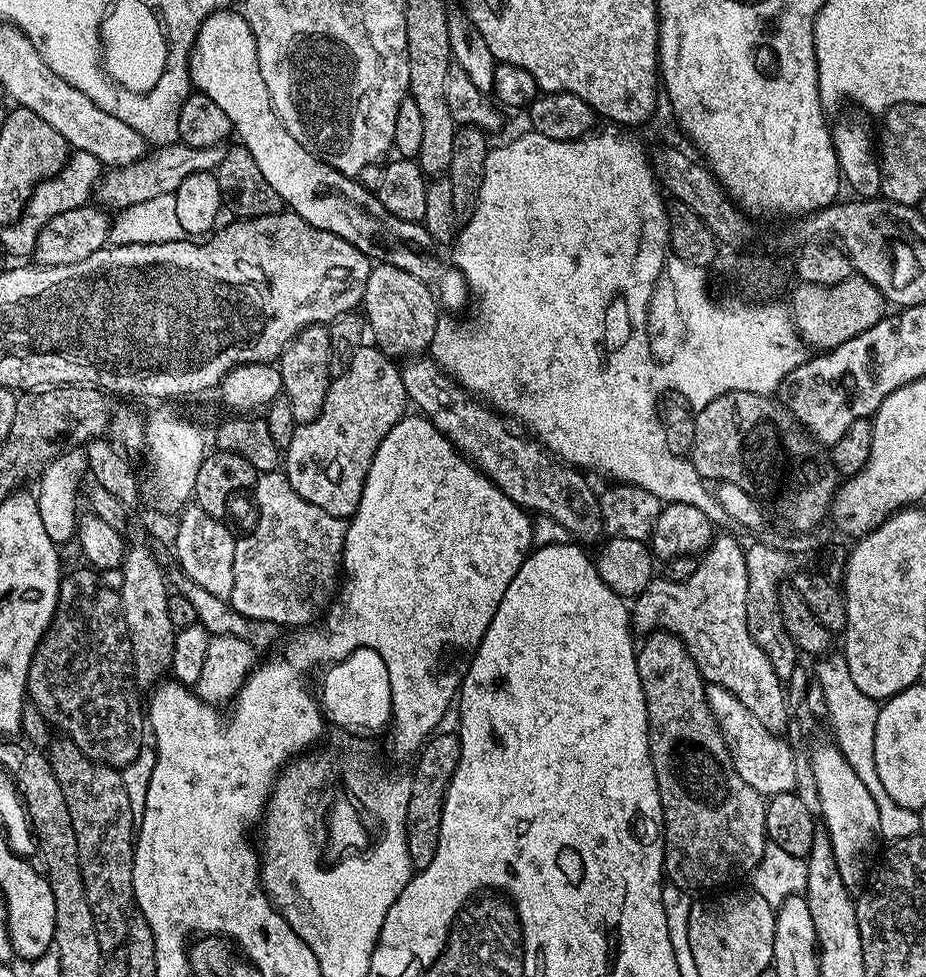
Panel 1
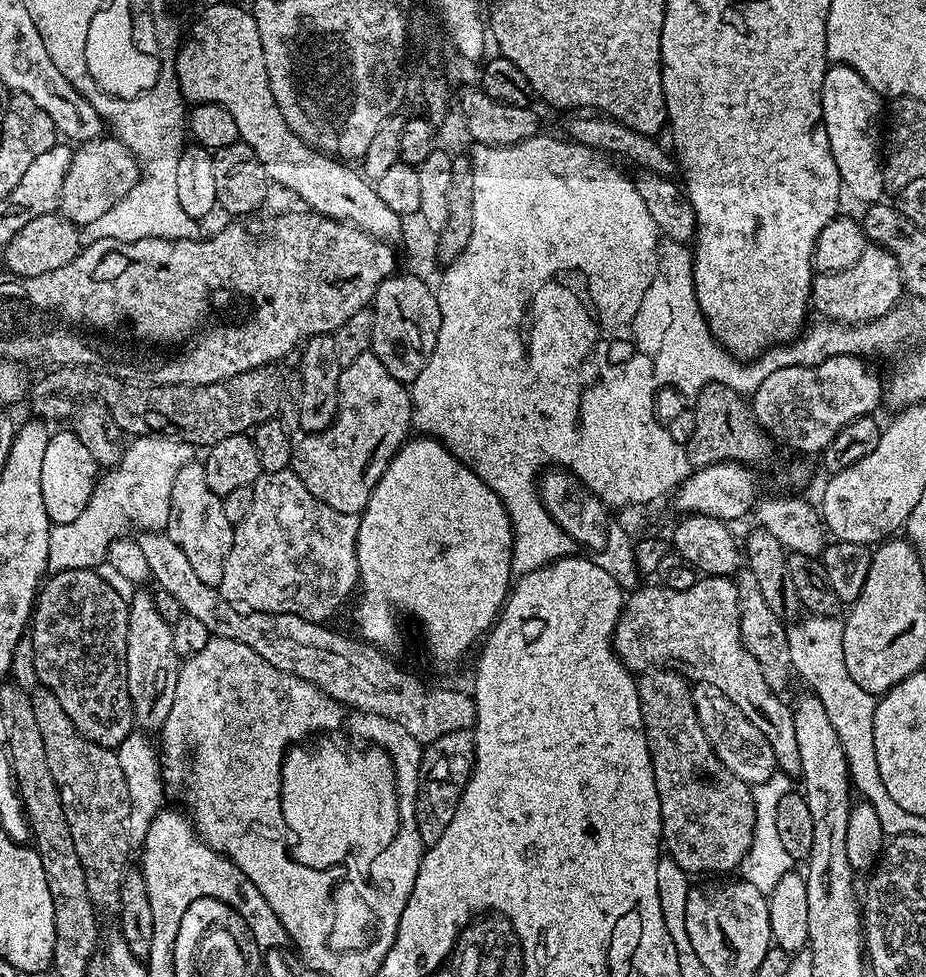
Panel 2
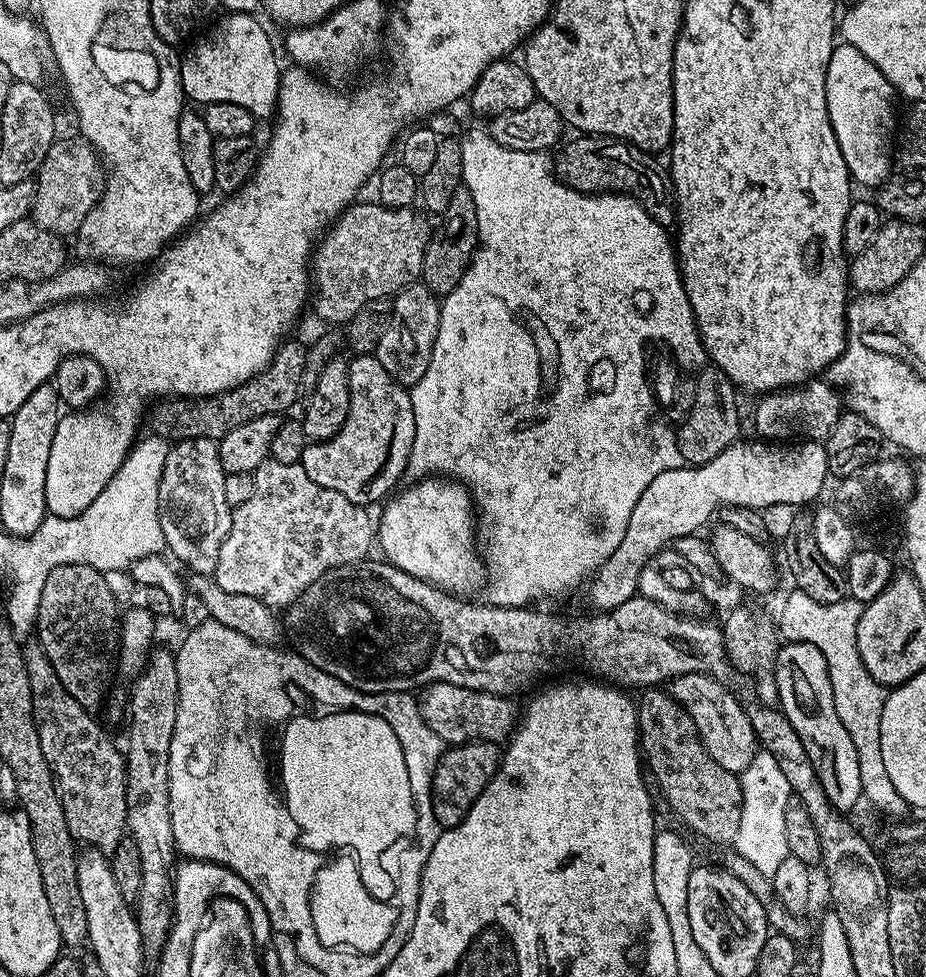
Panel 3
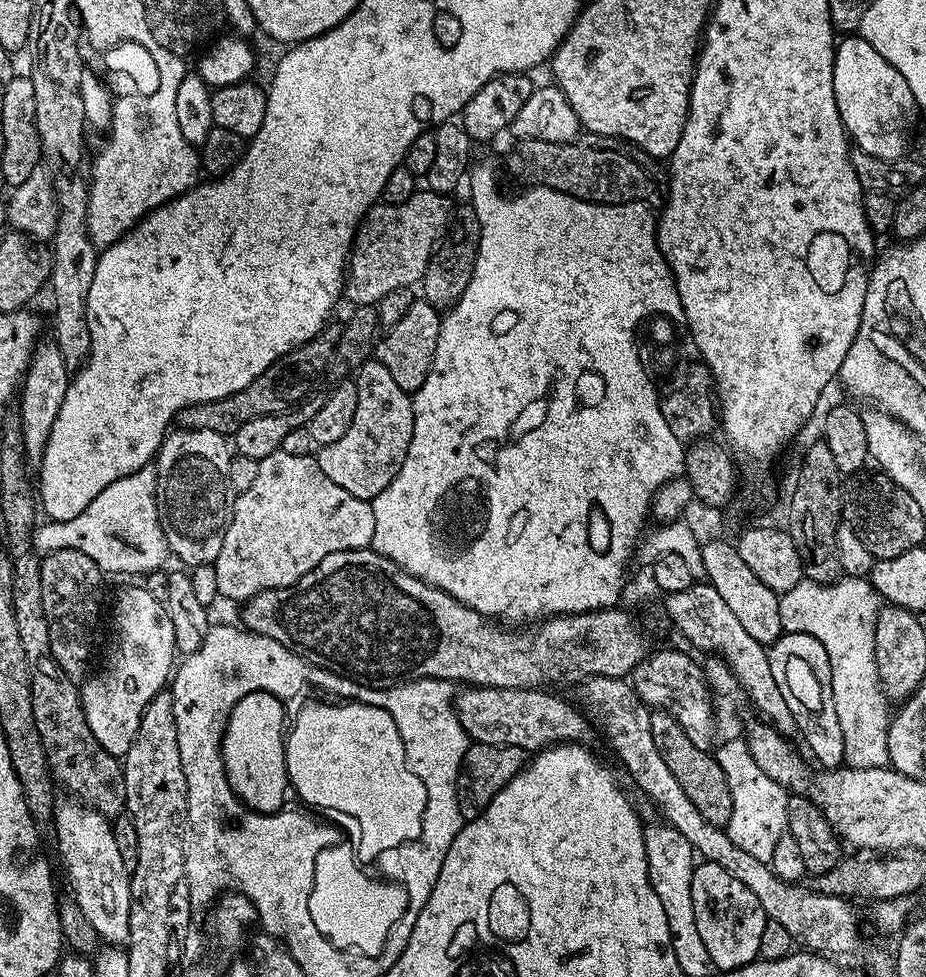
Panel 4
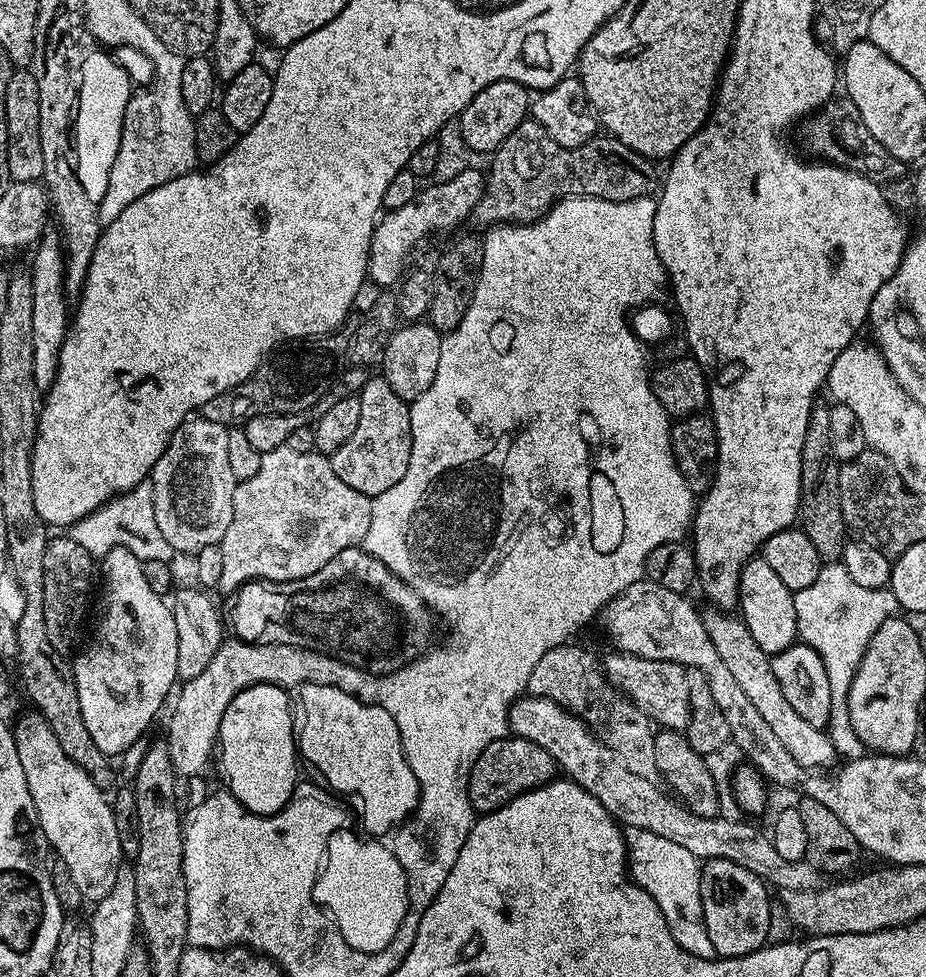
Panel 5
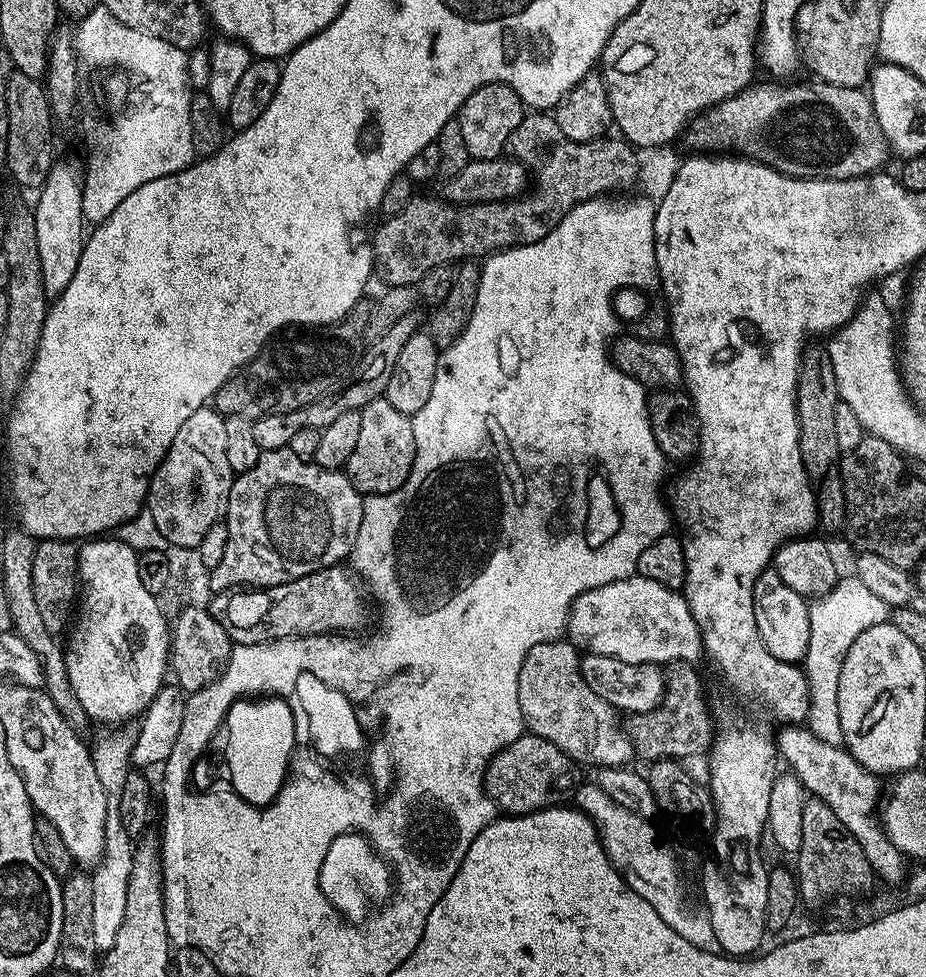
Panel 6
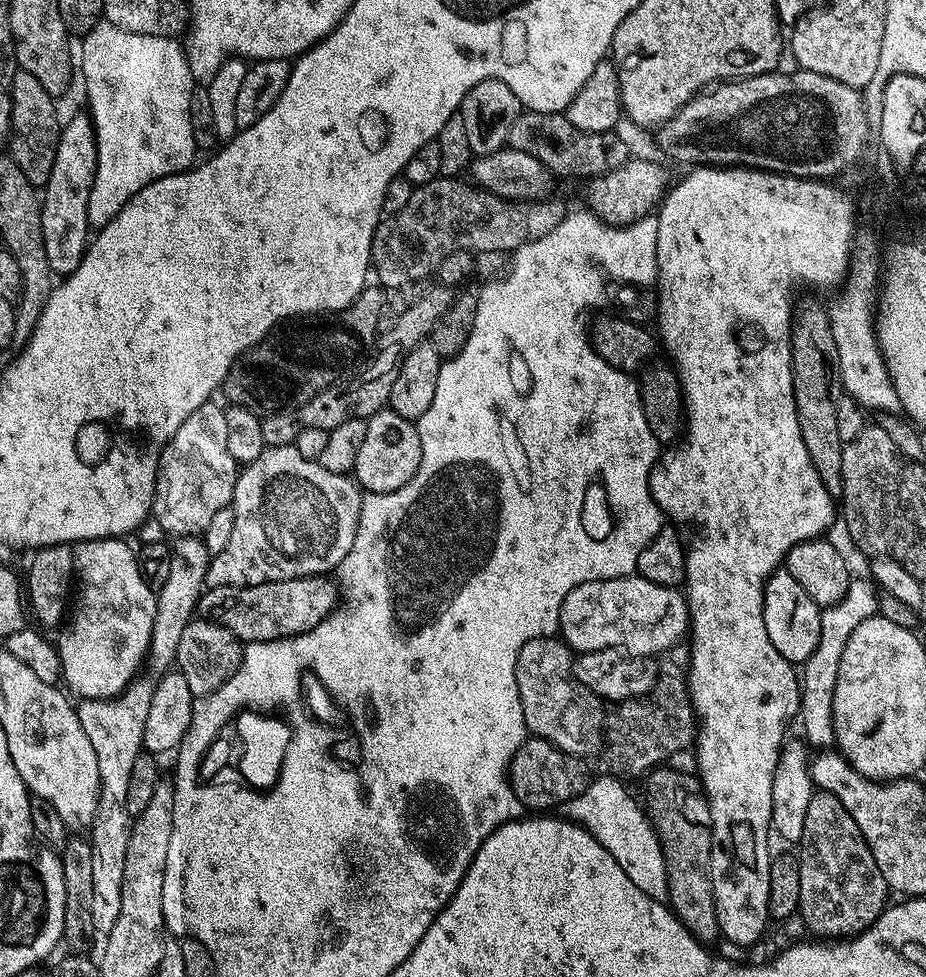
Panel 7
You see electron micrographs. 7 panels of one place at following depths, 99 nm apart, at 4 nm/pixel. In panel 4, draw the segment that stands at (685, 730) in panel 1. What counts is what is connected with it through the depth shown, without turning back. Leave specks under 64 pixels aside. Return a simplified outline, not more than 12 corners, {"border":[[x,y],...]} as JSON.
{"border":[[652,712],[670,774],[706,822],[724,828],[730,786],[715,755]]}

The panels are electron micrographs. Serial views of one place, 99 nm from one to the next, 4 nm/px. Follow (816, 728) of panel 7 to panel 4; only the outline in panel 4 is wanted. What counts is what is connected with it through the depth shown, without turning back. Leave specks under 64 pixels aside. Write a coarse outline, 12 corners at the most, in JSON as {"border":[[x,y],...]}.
{"border":[[868,578],[802,579],[779,597],[788,634],[830,658],[844,764],[889,767],[890,701]]}

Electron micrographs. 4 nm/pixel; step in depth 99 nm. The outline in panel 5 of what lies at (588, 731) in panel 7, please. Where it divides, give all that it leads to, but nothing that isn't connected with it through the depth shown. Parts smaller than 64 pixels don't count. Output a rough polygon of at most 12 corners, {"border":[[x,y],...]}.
{"border":[[576,642],[546,650],[527,691],[574,713],[656,780],[654,725]]}

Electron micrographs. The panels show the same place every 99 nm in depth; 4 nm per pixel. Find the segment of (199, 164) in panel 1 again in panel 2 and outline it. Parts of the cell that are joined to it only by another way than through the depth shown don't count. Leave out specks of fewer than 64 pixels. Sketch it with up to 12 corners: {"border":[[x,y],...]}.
{"border":[[116,137],[72,153],[58,210],[83,228],[139,183]]}

